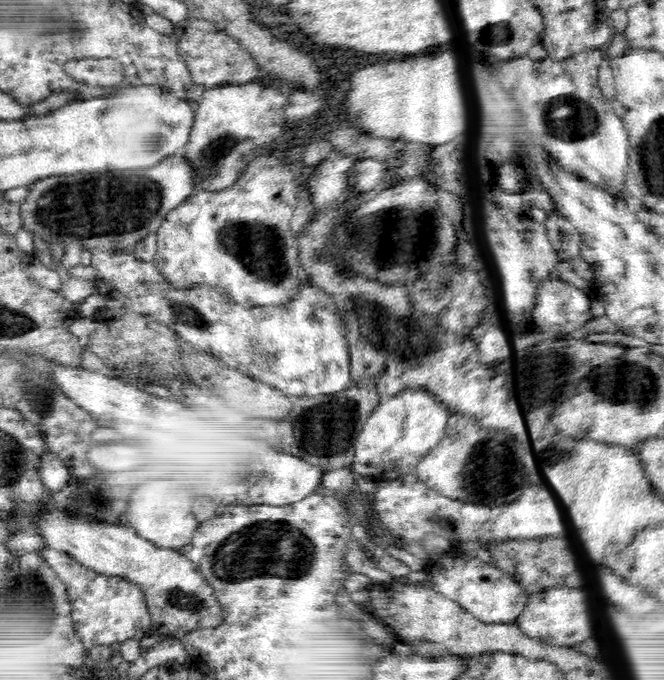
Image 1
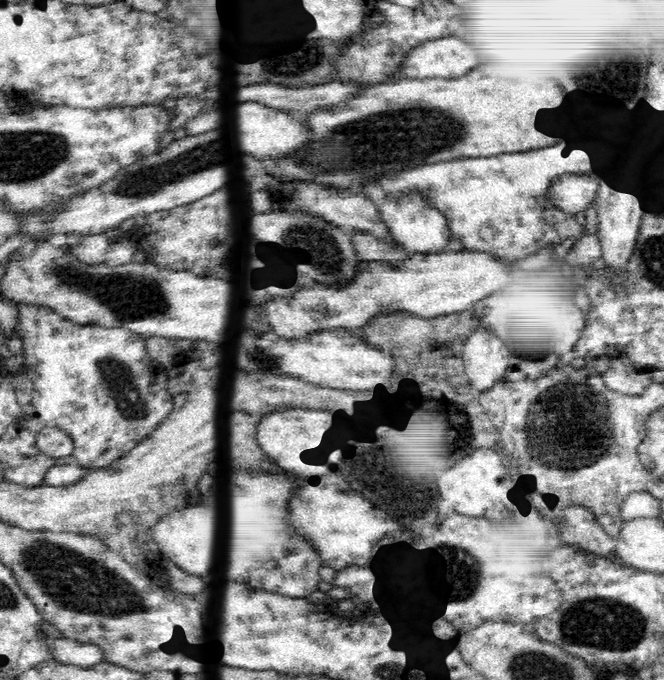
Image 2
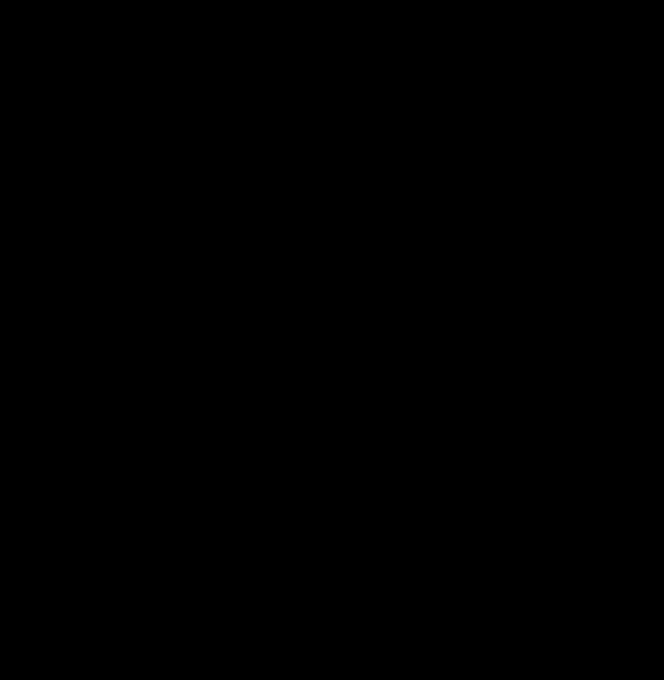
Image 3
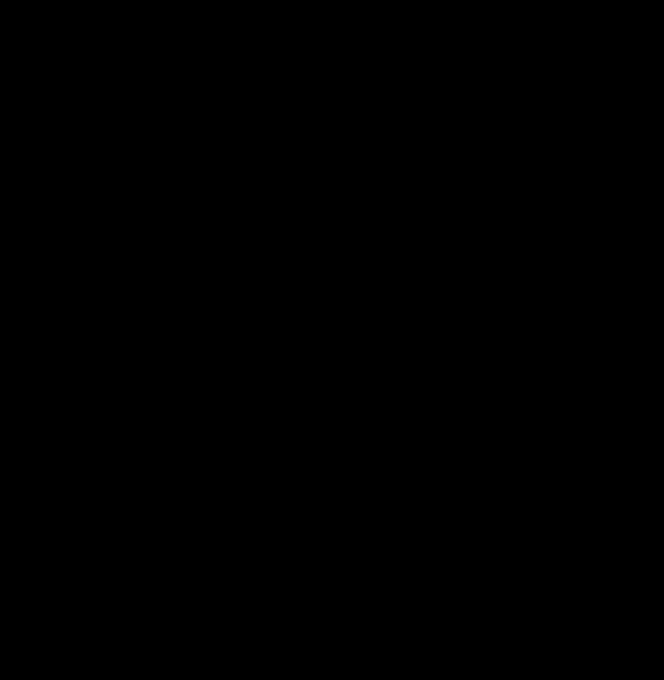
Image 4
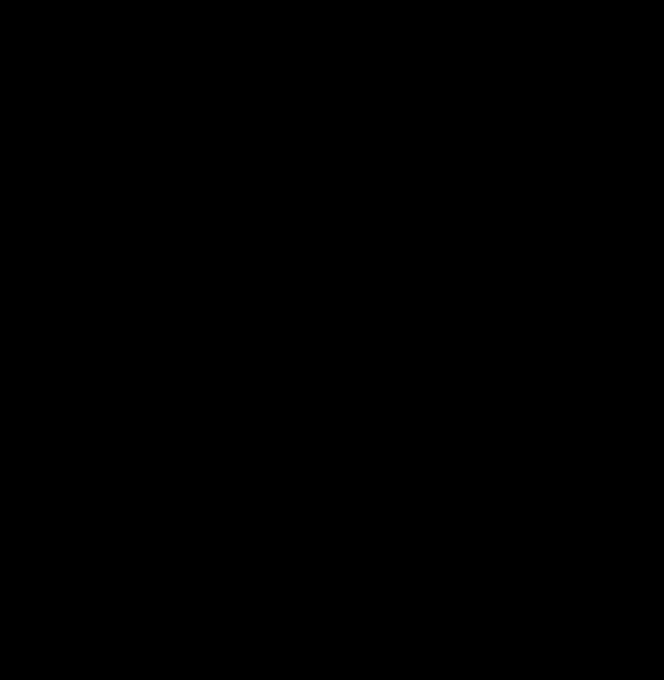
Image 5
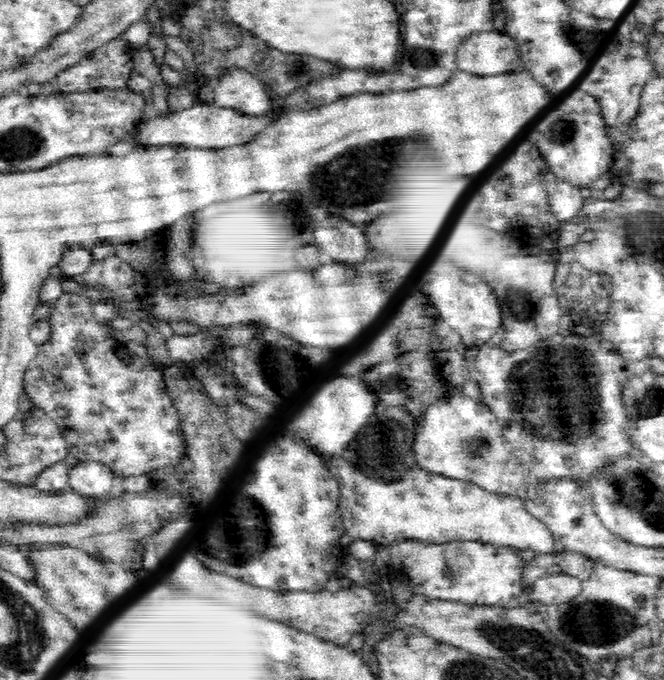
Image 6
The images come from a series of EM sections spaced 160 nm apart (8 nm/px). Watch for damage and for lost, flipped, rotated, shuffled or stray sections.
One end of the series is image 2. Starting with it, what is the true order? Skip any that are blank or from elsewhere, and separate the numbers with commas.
2, 6, 1

